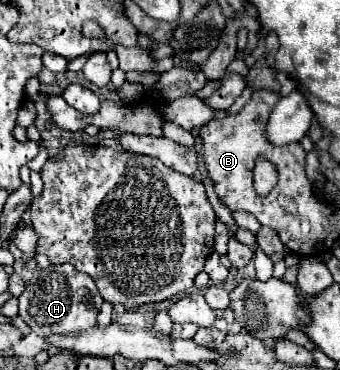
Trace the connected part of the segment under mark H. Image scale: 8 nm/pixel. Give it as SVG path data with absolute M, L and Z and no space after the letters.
M51 265L47 269L37 269L31 277L31 283L25 287L19 297L19 317L39 335L47 337L49 333L69 333L73 329L89 329L97 325L97 313L103 299L97 293L93 279L73 265Z

